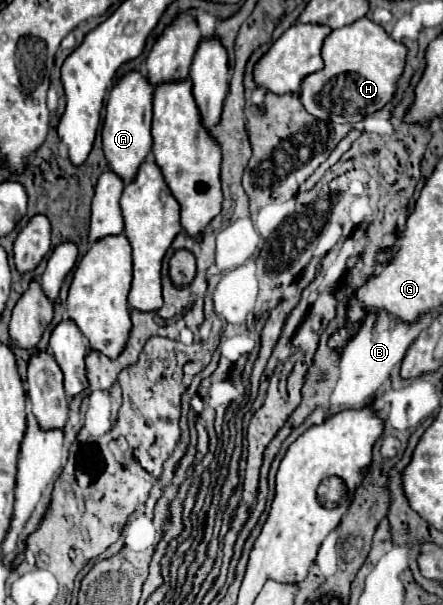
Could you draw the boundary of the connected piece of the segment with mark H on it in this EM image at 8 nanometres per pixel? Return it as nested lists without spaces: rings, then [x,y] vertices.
[[[361,17],[351,25],[335,29],[327,37],[321,55],[325,69],[305,77],[301,85],[301,101],[307,113],[333,123],[357,123],[393,99],[405,69],[407,47],[395,41],[381,25]]]

